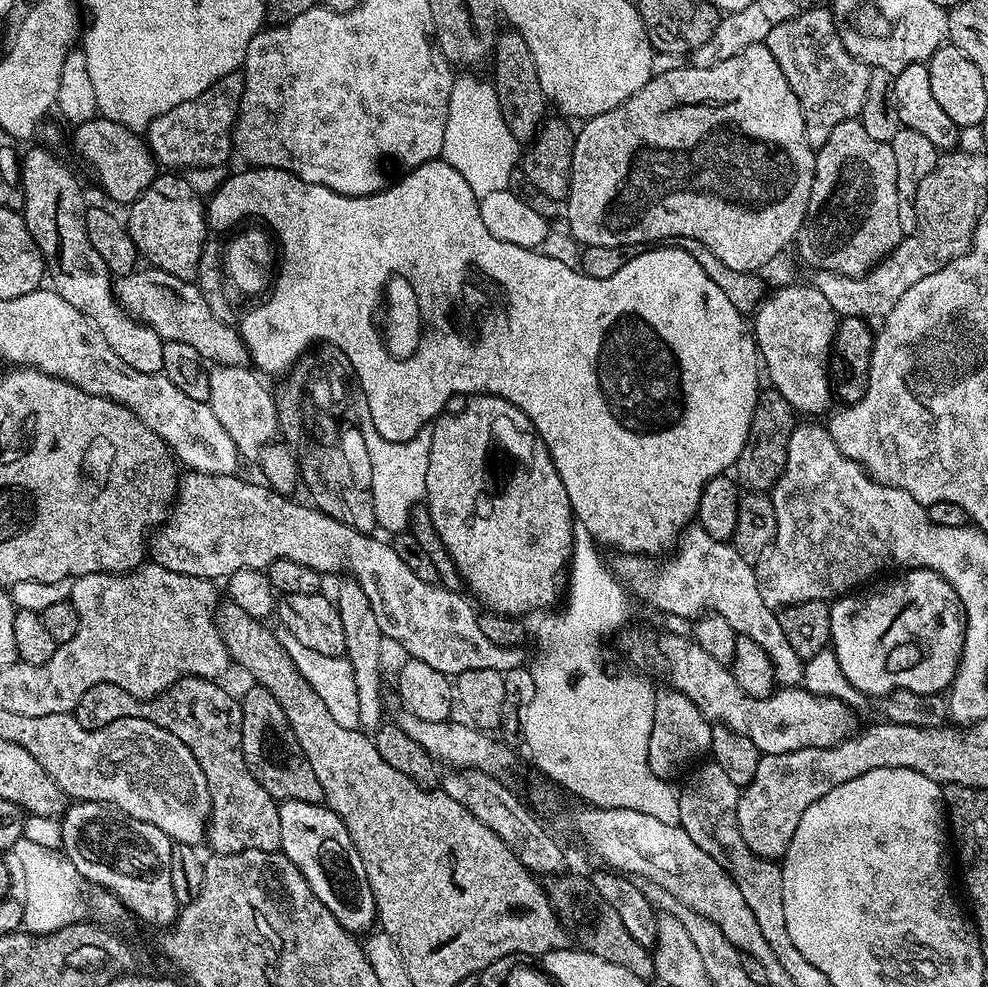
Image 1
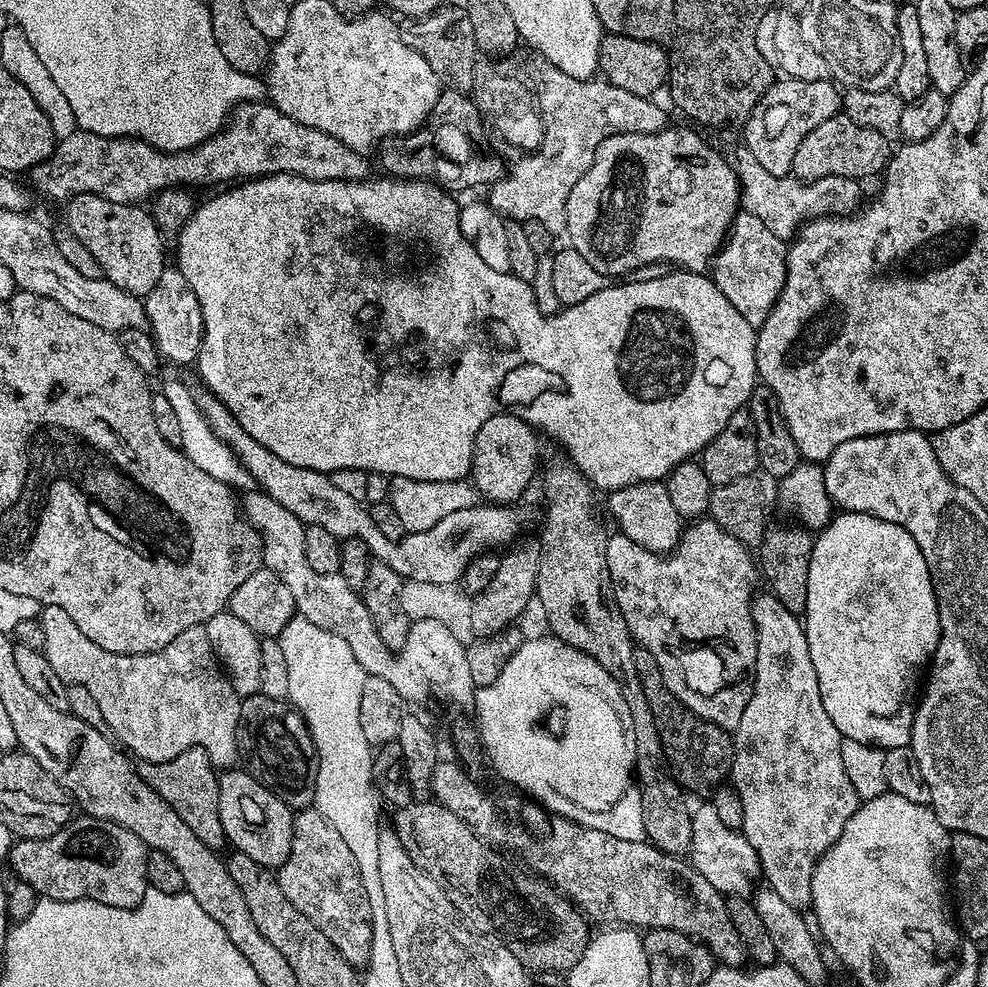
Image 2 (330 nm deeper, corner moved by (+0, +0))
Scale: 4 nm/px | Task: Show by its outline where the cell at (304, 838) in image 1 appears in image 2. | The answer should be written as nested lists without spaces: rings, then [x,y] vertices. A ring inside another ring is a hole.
[[[224,770],[219,773],[220,781],[218,782],[218,814],[222,814],[222,830],[224,831],[225,841],[235,851],[246,854],[254,858],[264,868],[279,870],[286,862],[290,854],[292,845],[292,818],[293,809],[288,807],[282,798],[278,798],[266,786],[262,786],[253,778],[252,773],[247,770]]]

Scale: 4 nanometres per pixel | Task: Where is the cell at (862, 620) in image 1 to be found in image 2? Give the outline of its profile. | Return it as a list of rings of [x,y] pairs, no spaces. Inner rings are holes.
[[[841,511],[833,515],[832,519],[815,533],[812,541],[810,582],[806,582],[806,606],[802,613],[802,623],[806,642],[810,646],[810,662],[814,662],[814,674],[818,674],[818,690],[822,694],[822,706],[826,706],[826,714],[830,714],[830,722],[834,722],[841,737],[867,744],[873,750],[909,747],[912,742],[912,723],[916,717],[922,673],[931,661],[932,655],[936,653],[940,641],[940,615],[936,591],[932,585],[930,570],[926,566],[926,558],[922,558],[922,550],[918,550],[918,542],[914,542],[914,538],[910,538],[910,534],[902,526],[894,522],[886,522],[874,514]]]

